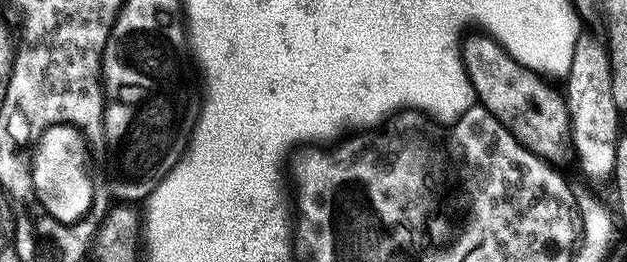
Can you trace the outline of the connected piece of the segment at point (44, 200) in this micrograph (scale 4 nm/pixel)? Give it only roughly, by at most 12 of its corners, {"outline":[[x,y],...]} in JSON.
{"outline":[[51,125],[32,152],[33,196],[59,223],[95,204],[87,141]]}

